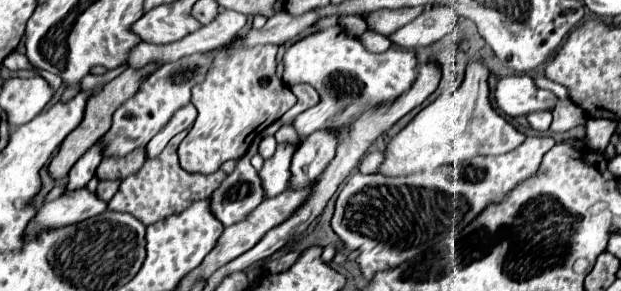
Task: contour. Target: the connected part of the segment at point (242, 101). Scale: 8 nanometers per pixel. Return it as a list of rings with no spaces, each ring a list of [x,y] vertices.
[[[232,43],[220,47],[208,67],[206,79],[192,87],[198,119],[178,147],[180,167],[184,171],[208,175],[218,171],[228,159],[238,161],[250,147],[250,143],[244,143],[248,135],[258,125],[266,129],[296,103],[290,87],[276,75],[276,53],[276,45],[244,47]]]

